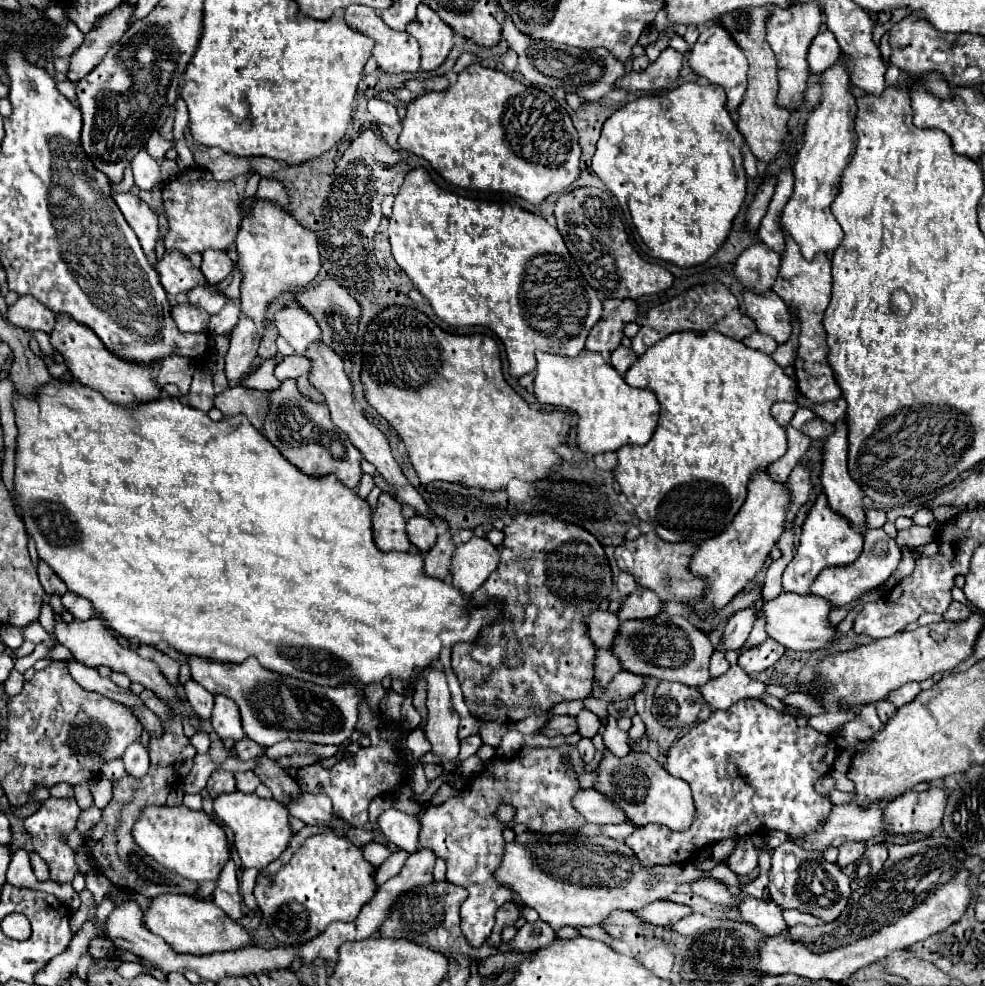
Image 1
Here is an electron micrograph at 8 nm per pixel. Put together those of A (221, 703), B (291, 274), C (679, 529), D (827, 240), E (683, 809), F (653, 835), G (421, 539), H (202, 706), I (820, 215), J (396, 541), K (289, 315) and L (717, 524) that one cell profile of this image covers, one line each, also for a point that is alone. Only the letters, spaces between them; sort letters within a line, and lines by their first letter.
A
B
C L
D I
E
F
G
H
J
K

